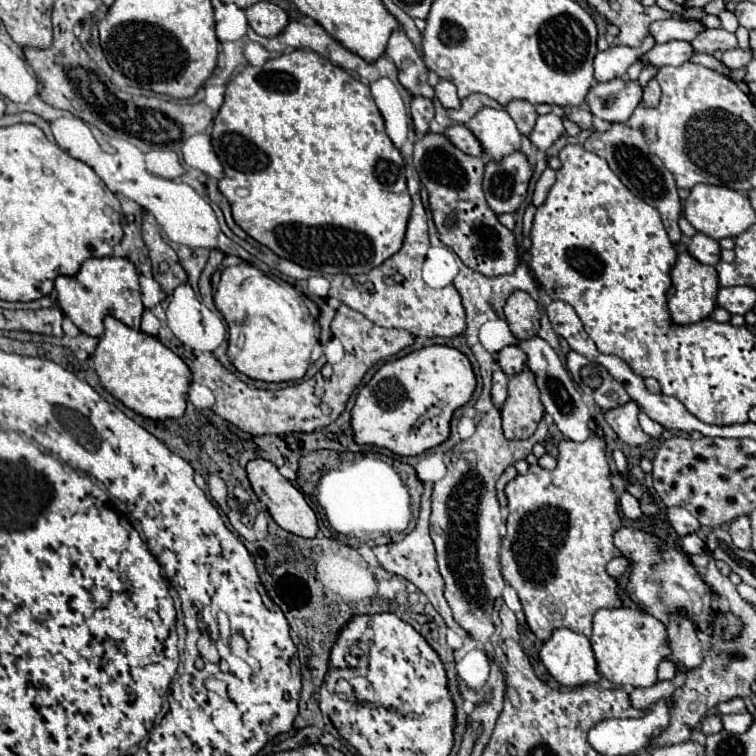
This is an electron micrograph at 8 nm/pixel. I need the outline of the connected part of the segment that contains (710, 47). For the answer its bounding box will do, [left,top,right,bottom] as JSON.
[691,28,737,54]

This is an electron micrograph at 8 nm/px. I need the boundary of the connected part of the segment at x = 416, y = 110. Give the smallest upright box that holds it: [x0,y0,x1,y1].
[411,96,433,134]

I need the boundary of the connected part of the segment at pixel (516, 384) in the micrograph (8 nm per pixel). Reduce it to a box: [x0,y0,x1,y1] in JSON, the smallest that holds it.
[501,368,543,438]

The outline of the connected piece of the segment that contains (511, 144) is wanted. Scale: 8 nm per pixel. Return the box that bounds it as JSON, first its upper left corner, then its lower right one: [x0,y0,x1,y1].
[467,108,521,162]

